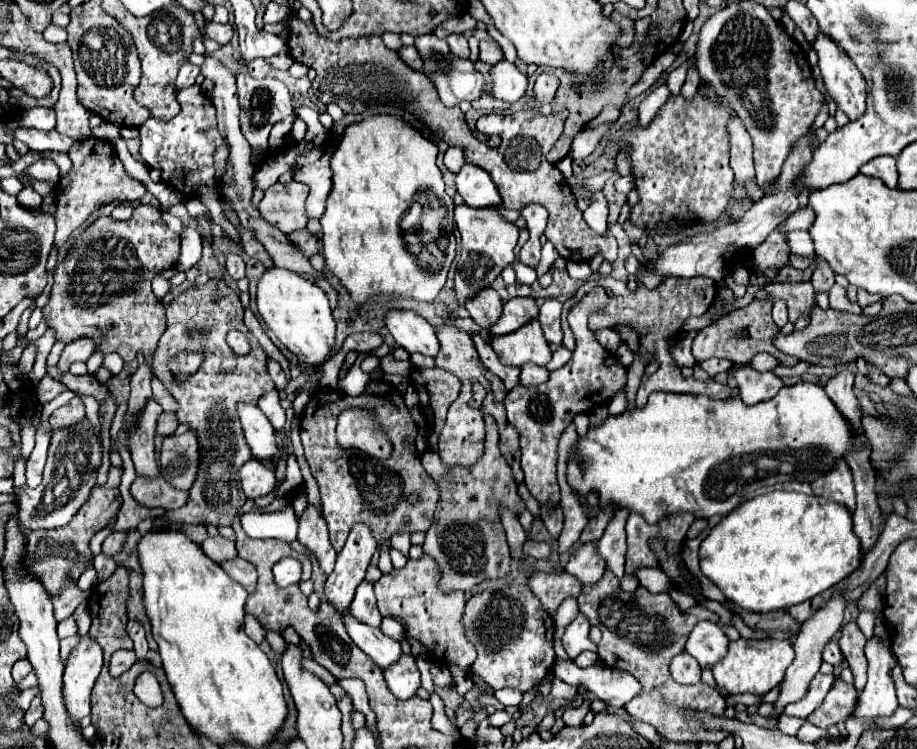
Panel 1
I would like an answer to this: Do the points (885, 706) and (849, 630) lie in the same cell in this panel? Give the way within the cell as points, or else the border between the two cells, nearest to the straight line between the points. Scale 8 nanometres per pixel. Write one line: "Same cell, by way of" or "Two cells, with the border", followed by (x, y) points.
Two cells, with the border (859, 692), (863, 691), (863, 688), (865, 687), (867, 681), (868, 660), (864, 651), (866, 641)

